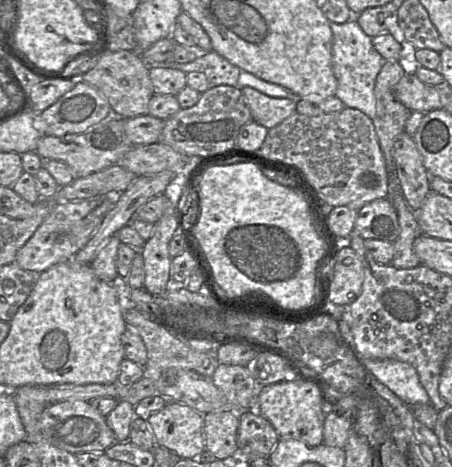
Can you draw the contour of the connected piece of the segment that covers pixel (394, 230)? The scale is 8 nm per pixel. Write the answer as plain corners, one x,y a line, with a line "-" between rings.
376,199
361,207
355,220
354,233
363,239
394,243
400,234
400,225
390,199

